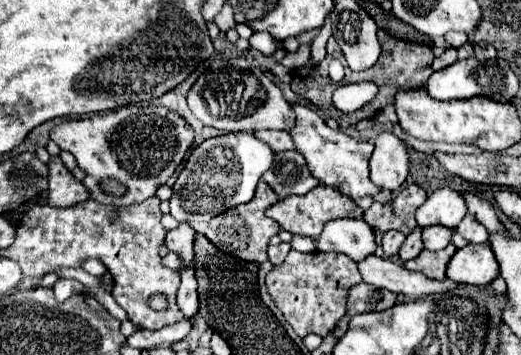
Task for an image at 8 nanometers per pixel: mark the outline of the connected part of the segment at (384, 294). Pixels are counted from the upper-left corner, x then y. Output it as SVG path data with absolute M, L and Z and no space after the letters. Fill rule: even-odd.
M360 283L356 287L352 287L348 291L348 305L346 305L346 315L338 321L336 329L334 329L334 335L336 339L340 339L346 329L348 329L348 321L358 315L358 313L366 313L368 309L370 311L384 311L384 309L390 309L396 305L396 293L392 291L386 291L386 289L378 289L378 287L372 287L368 283Z

